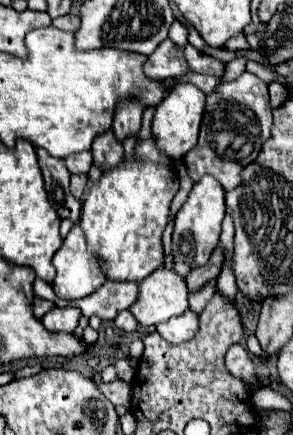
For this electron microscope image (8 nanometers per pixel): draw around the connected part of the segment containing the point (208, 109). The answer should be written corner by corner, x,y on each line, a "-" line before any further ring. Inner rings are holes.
243,72
237,80
219,84
217,90
213,90
207,96
199,142
193,150
189,150
185,154
185,166
187,166
193,182
197,182
203,174
213,174
223,184
225,190
233,190
237,184
241,184
239,172
257,158
263,142
267,142
271,138
271,124
273,124
273,116
271,116
269,92
267,92
267,84
263,80
259,80
251,72
-
221,132
233,134
235,140
251,142
253,152
247,158
221,158

